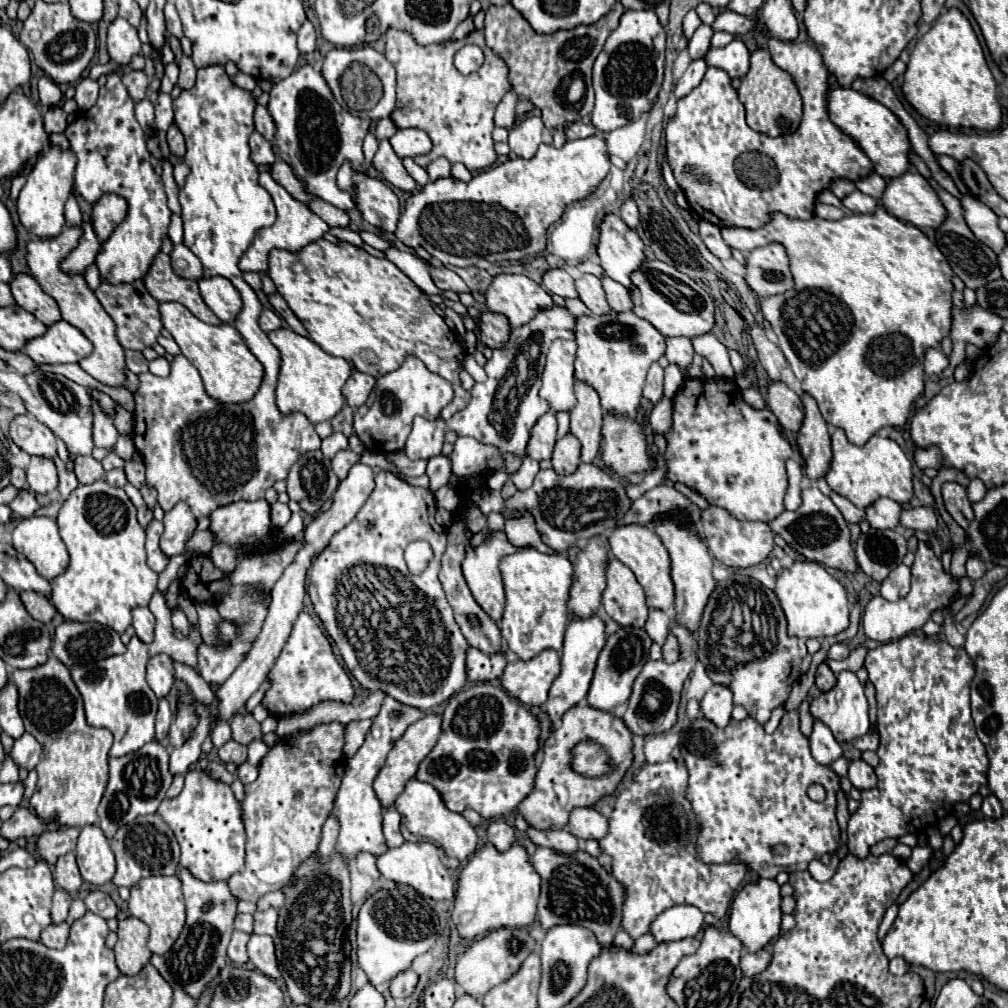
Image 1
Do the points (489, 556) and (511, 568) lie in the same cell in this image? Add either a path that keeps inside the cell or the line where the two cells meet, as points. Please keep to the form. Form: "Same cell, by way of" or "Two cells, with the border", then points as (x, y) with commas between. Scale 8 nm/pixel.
Two cells, with the border (497, 622), (501, 621), (505, 609), (505, 589), (503, 586), (503, 579), (501, 576), (499, 564), (506, 555), (517, 553), (522, 549)

